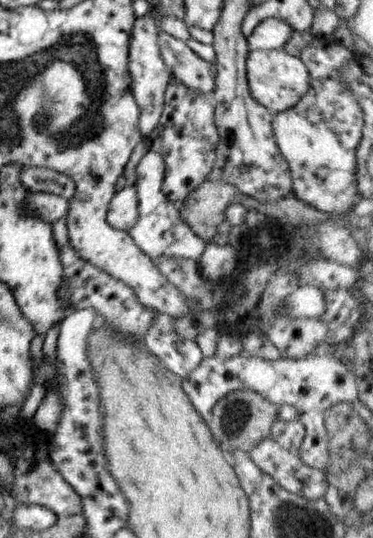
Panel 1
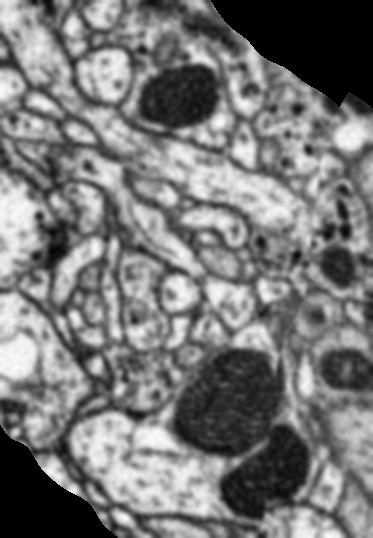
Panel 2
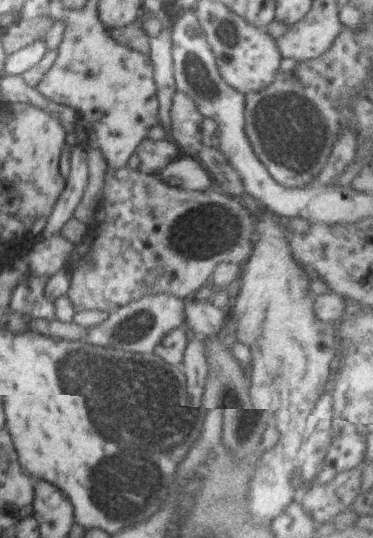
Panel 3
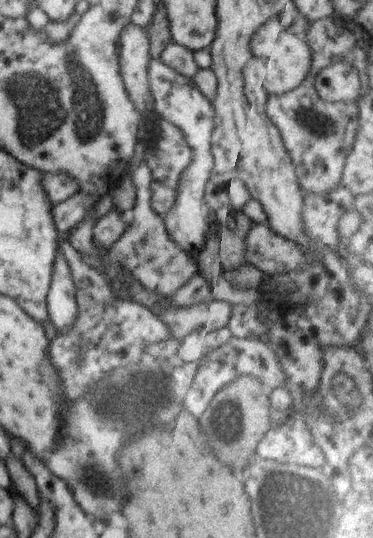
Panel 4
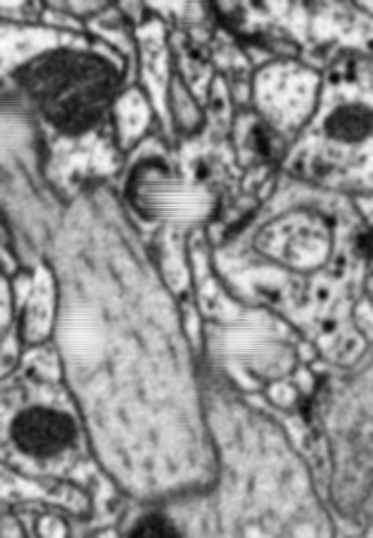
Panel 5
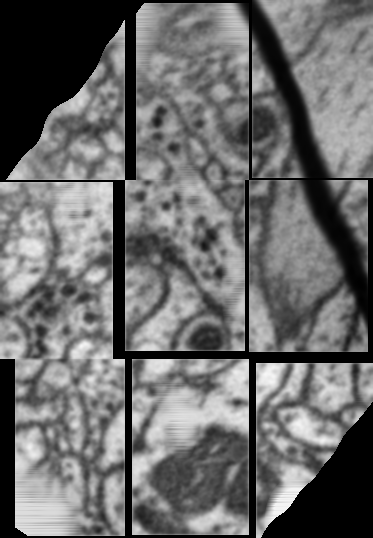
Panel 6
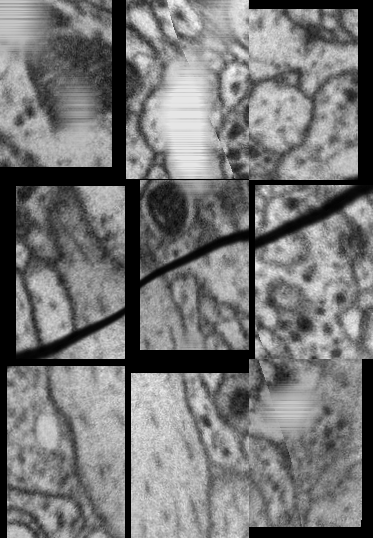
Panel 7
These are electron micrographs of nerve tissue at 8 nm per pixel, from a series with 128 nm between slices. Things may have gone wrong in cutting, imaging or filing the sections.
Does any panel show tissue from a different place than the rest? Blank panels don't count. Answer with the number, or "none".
none

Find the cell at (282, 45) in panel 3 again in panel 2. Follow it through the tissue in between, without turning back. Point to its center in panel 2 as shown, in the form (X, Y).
(102, 13)

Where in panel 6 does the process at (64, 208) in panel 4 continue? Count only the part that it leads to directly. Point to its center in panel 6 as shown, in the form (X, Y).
(303, 423)

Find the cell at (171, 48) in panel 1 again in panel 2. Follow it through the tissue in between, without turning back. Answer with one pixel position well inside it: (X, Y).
(141, 224)

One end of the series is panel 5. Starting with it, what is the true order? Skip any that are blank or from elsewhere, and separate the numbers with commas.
5, 7, 6, 1, 4, 2, 3

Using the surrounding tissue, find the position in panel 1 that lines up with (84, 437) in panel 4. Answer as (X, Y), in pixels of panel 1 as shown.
(89, 425)

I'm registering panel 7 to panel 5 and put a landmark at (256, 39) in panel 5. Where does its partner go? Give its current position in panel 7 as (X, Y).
(256, 74)

